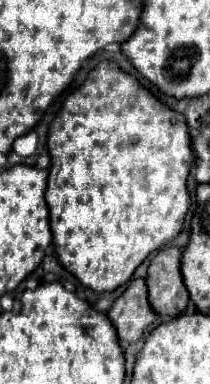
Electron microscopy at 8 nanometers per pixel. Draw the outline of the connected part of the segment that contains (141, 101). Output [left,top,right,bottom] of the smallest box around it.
[46,62,194,294]

